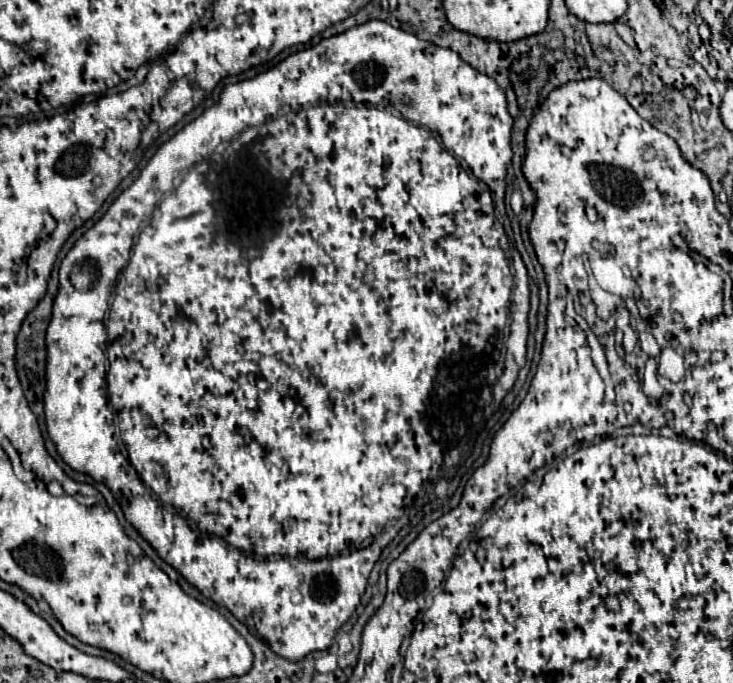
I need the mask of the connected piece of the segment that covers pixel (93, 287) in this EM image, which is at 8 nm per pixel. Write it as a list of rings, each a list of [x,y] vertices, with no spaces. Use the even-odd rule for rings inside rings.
[[[372,19],[372,21],[366,21],[366,23],[364,23],[364,25],[356,25],[356,27],[352,27],[352,29],[348,29],[348,31],[346,31],[346,33],[340,33],[340,35],[334,35],[334,37],[330,37],[330,39],[322,39],[322,41],[320,41],[320,43],[318,43],[318,45],[314,45],[314,47],[310,47],[310,49],[304,49],[304,51],[298,51],[298,53],[292,53],[292,55],[288,55],[288,57],[286,57],[286,59],[284,59],[284,61],[280,61],[280,63],[278,63],[278,65],[276,65],[276,67],[272,67],[272,69],[268,69],[268,71],[264,71],[264,73],[260,73],[260,75],[256,75],[256,77],[254,77],[254,79],[246,79],[246,81],[240,81],[240,83],[236,83],[236,85],[228,85],[228,87],[226,87],[226,89],[224,89],[224,91],[222,91],[222,95],[220,95],[220,101],[218,101],[218,103],[216,103],[216,105],[214,105],[214,107],[210,107],[210,109],[206,109],[206,111],[204,111],[204,113],[202,113],[202,115],[200,115],[200,117],[198,117],[198,119],[196,119],[196,121],[192,121],[192,123],[188,123],[188,125],[184,125],[184,127],[182,127],[182,129],[180,129],[180,131],[178,131],[178,133],[176,133],[176,135],[174,135],[174,137],[172,137],[172,139],[170,139],[170,141],[166,141],[166,143],[164,143],[164,145],[162,145],[162,147],[160,147],[160,149],[158,149],[158,151],[156,151],[156,153],[154,153],[154,157],[152,157],[152,159],[150,159],[150,161],[148,161],[148,165],[146,165],[146,167],[144,167],[144,169],[142,169],[142,171],[140,171],[140,177],[138,177],[138,179],[136,179],[136,181],[134,181],[134,183],[132,183],[132,185],[130,185],[130,187],[128,187],[128,189],[126,189],[126,191],[122,191],[122,193],[120,193],[120,195],[118,195],[118,199],[116,199],[116,201],[114,201],[114,203],[112,203],[112,205],[110,205],[110,207],[108,207],[108,211],[106,211],[106,213],[104,213],[104,217],[102,217],[102,219],[100,219],[100,221],[98,221],[98,223],[96,223],[96,225],[94,225],[94,227],[90,227],[90,229],[88,229],[88,231],[86,231],[86,233],[84,233],[84,235],[82,235],[82,237],[80,237],[80,239],[78,239],[78,241],[76,241],[76,245],[74,245],[74,247],[72,247],[72,249],[70,249],[70,251],[68,251],[68,255],[66,255],[66,259],[64,259],[64,261],[62,261],[62,265],[60,265],[60,289],[58,289],[58,295],[56,295],[56,299],[54,299],[54,309],[52,309],[52,319],[50,319],[50,325],[48,325],[48,343],[46,343],[46,347],[48,347],[48,363],[46,363],[46,393],[44,393],[44,414],[45,414],[45,422],[46,422],[46,426],[47,426],[47,433],[48,433],[48,435],[50,435],[50,439],[52,439],[52,441],[54,441],[54,443],[56,443],[56,451],[58,451],[58,455],[60,455],[60,457],[62,457],[62,461],[64,461],[64,463],[66,463],[66,465],[70,465],[70,467],[72,467],[72,469],[74,469],[74,471],[80,471],[80,473],[86,473],[86,475],[90,475],[90,477],[94,477],[94,479],[96,479],[96,481],[98,481],[98,483],[104,483],[104,485],[106,485],[106,487],[108,487],[108,489],[110,489],[110,491],[112,491],[112,495],[114,495],[114,497],[116,497],[116,501],[118,501],[118,503],[120,503],[120,507],[122,507],[122,509],[124,509],[124,517],[126,517],[126,519],[128,519],[128,521],[130,521],[130,523],[132,523],[132,527],[134,527],[134,529],[136,529],[136,531],[138,531],[138,533],[140,533],[140,535],[142,535],[142,537],[144,537],[144,539],[146,539],[146,541],[148,541],[148,543],[150,543],[150,545],[152,545],[152,547],[154,547],[154,549],[156,549],[156,553],[158,553],[158,555],[160,555],[160,557],[162,557],[162,559],[164,559],[164,561],[166,561],[166,563],[168,563],[168,565],[172,565],[172,567],[174,567],[174,569],[176,569],[176,571],[178,571],[178,573],[180,573],[180,575],[182,575],[182,577],[184,577],[184,579],[186,579],[186,581],[188,581],[188,583],[190,583],[190,585],[194,585],[194,587],[196,587],[196,589],[198,589],[198,591],[200,591],[200,593],[202,593],[202,595],[204,595],[204,597],[208,597],[208,599],[212,599],[212,601],[214,601],[214,603],[218,603],[218,605],[226,605],[226,607],[228,607],[228,609],[230,609],[230,611],[232,611],[232,615],[234,615],[234,617],[236,617],[236,619],[238,619],[238,621],[242,621],[242,623],[244,623],[244,625],[248,625],[248,627],[250,627],[250,631],[252,631],[252,633],[254,633],[254,635],[258,635],[258,637],[262,637],[262,639],[264,639],[264,643],[266,643],[266,645],[270,645],[270,649],[272,649],[272,651],[274,651],[274,653],[276,653],[276,655],[280,655],[280,657],[284,657],[284,659],[290,659],[290,661],[300,661],[300,659],[302,659],[302,657],[306,657],[306,655],[308,655],[308,653],[312,653],[312,651],[324,651],[324,649],[328,649],[328,647],[330,647],[330,645],[332,645],[332,639],[334,639],[334,635],[336,635],[336,631],[338,631],[338,629],[340,629],[340,627],[342,627],[342,625],[344,625],[344,623],[346,623],[346,621],[348,621],[348,619],[350,619],[350,615],[352,615],[352,613],[354,613],[354,611],[356,611],[356,607],[358,607],[358,603],[360,603],[360,599],[362,599],[362,595],[364,595],[364,591],[366,591],[366,583],[368,583],[368,575],[370,575],[370,571],[372,571],[372,567],[374,567],[374,563],[376,563],[376,561],[378,561],[378,557],[380,557],[380,553],[382,553],[382,549],[384,549],[384,547],[386,547],[386,545],[388,545],[388,543],[390,543],[390,541],[392,541],[392,539],[394,539],[394,537],[396,537],[396,533],[398,533],[398,531],[400,531],[400,529],[402,529],[402,527],[404,527],[404,525],[406,525],[406,523],[408,523],[408,521],[410,521],[410,515],[414,515],[414,507],[416,507],[416,503],[418,503],[418,499],[420,499],[420,495],[426,495],[426,491],[428,491],[428,487],[430,487],[430,485],[434,485],[434,481],[436,481],[436,479],[426,479],[426,473],[406,473],[406,471],[410,471],[410,469],[406,469],[406,467],[444,467],[444,453],[448,453],[448,473],[452,473],[452,477],[454,477],[454,473],[456,473],[456,471],[458,471],[458,467],[460,467],[460,463],[462,463],[462,461],[466,461],[466,459],[468,459],[468,457],[470,457],[470,455],[472,455],[472,449],[474,449],[474,445],[476,445],[476,439],[478,439],[478,435],[480,435],[480,431],[482,431],[482,429],[484,429],[484,427],[486,427],[486,421],[488,421],[488,419],[490,419],[490,415],[492,415],[492,403],[494,403],[494,401],[495,401],[495,403],[496,403],[496,411],[498,411],[498,407],[500,407],[500,404],[501,404],[501,403],[502,403],[502,401],[503,401],[503,399],[504,399],[504,397],[506,397],[506,393],[508,393],[508,391],[510,391],[510,389],[512,389],[512,387],[514,387],[514,383],[516,383],[516,379],[518,379],[518,371],[520,371],[520,369],[522,369],[522,367],[524,367],[524,365],[526,365],[526,341],[528,341],[528,311],[530,311],[530,289],[528,289],[528,273],[526,273],[526,267],[524,267],[524,263],[522,263],[522,257],[520,257],[520,254],[519,254],[519,252],[518,252],[518,251],[517,251],[517,249],[516,249],[516,248],[515,248],[515,246],[514,246],[514,244],[513,244],[513,243],[511,243],[511,244],[510,244],[510,249],[509,249],[509,251],[510,251],[510,252],[509,252],[509,253],[506,253],[506,251],[504,251],[504,249],[502,249],[502,247],[500,247],[500,241],[502,241],[502,239],[506,239],[506,235],[507,235],[507,237],[508,237],[508,238],[509,238],[509,239],[508,239],[508,240],[513,240],[513,237],[514,237],[514,233],[513,233],[513,230],[512,230],[512,228],[511,228],[511,224],[510,224],[510,222],[509,222],[509,220],[508,220],[508,215],[506,215],[506,207],[505,207],[505,203],[504,203],[504,193],[506,193],[506,181],[504,181],[504,179],[506,179],[506,173],[508,173],[508,169],[510,169],[510,161],[512,161],[512,147],[510,147],[510,129],[512,129],[512,117],[510,117],[510,113],[508,113],[508,107],[506,107],[506,97],[504,97],[504,91],[502,91],[502,89],[500,89],[500,87],[498,87],[498,83],[496,83],[496,81],[494,81],[494,79],[492,79],[492,77],[488,77],[488,75],[484,75],[484,73],[480,73],[480,71],[476,71],[476,69],[474,69],[474,67],[470,67],[470,65],[468,65],[468,63],[464,63],[464,61],[462,61],[462,59],[460,59],[460,55],[458,55],[458,53],[454,53],[454,51],[452,51],[452,49],[442,49],[442,47],[438,47],[438,45],[432,45],[432,43],[428,43],[428,41],[424,41],[424,39],[418,39],[418,37],[416,37],[416,35],[412,35],[412,33],[406,33],[406,31],[402,31],[402,29],[398,29],[398,27],[392,27],[392,25],[390,25],[390,23],[386,23],[386,21],[376,21],[376,19]],[[314,101],[326,101],[326,103],[334,103],[334,105],[326,105],[326,103],[322,103],[322,105],[312,105],[312,107],[308,107],[308,111],[306,111],[306,109],[300,109],[300,107],[304,107],[304,105],[308,105],[308,103],[314,103]],[[336,101],[354,101],[354,103],[370,103],[370,105],[376,105],[376,107],[378,107],[378,109],[376,109],[376,107],[368,107],[368,105],[344,105],[344,103],[336,103]],[[280,109],[300,109],[300,111],[288,111],[288,113],[284,113],[284,115],[278,115],[278,113],[280,113]],[[456,157],[462,157],[462,159],[466,159],[466,161],[468,161],[468,165],[470,165],[470,167],[472,167],[472,169],[474,169],[474,175],[476,175],[476,177],[478,177],[478,179],[476,179],[476,177],[470,177],[470,175],[468,175],[468,173],[466,173],[466,171],[464,171],[464,167],[462,167],[462,165],[460,165],[460,161],[458,161],[458,159],[456,159]],[[494,205],[496,205],[496,211],[498,211],[498,215],[501,215],[501,216],[502,216],[502,221],[504,221],[504,222],[503,222],[503,226],[504,226],[504,227],[502,227],[502,223],[500,223],[500,221],[498,221],[498,219],[496,219],[496,213],[494,213]],[[440,309],[442,309],[442,313],[444,313],[444,309],[446,309],[446,311],[450,311],[450,317],[436,317],[436,315],[434,315],[434,313],[440,313]],[[106,329],[108,329],[108,361],[110,361],[110,367],[108,367],[108,377],[106,377],[106,355],[104,355],[104,351],[106,351]],[[106,383],[108,383],[108,399],[110,399],[110,405],[112,405],[112,407],[114,407],[114,411],[116,411],[116,417],[118,417],[118,423],[120,423],[120,435],[122,435],[122,439],[124,439],[124,443],[126,443],[126,449],[128,449],[128,455],[130,455],[130,461],[132,461],[132,463],[130,463],[130,461],[128,461],[128,459],[126,459],[126,457],[124,457],[124,455],[122,455],[122,451],[120,451],[120,449],[118,449],[118,443],[116,443],[116,429],[114,429],[114,415],[112,415],[112,411],[110,411],[110,409],[108,409],[108,399],[106,399]],[[142,481],[144,481],[144,483],[146,483],[146,485],[148,485],[148,487],[150,487],[150,489],[152,489],[152,491],[154,491],[154,493],[156,493],[156,495],[158,495],[158,497],[160,497],[160,499],[162,499],[162,501],[164,501],[164,503],[168,503],[168,505],[172,505],[172,507],[174,507],[174,509],[176,509],[176,511],[178,511],[178,513],[180,513],[180,515],[178,515],[178,513],[176,513],[176,511],[174,511],[174,509],[172,509],[172,507],[160,507],[160,505],[158,505],[158,503],[156,503],[156,501],[154,501],[154,499],[152,499],[152,497],[150,497],[150,493],[148,493],[148,491],[146,491],[146,485],[144,485],[144,483],[142,483]],[[358,483],[360,483],[360,487],[362,487],[362,489],[364,489],[364,495],[358,495]],[[186,519],[188,519],[188,521],[192,521],[192,523],[196,523],[196,525],[198,525],[198,529],[200,529],[200,531],[202,531],[202,533],[206,533],[206,537],[204,537],[204,535],[200,535],[200,533],[196,533],[196,531],[194,531],[194,529],[190,529],[190,525],[188,525],[188,521],[186,521]]]

